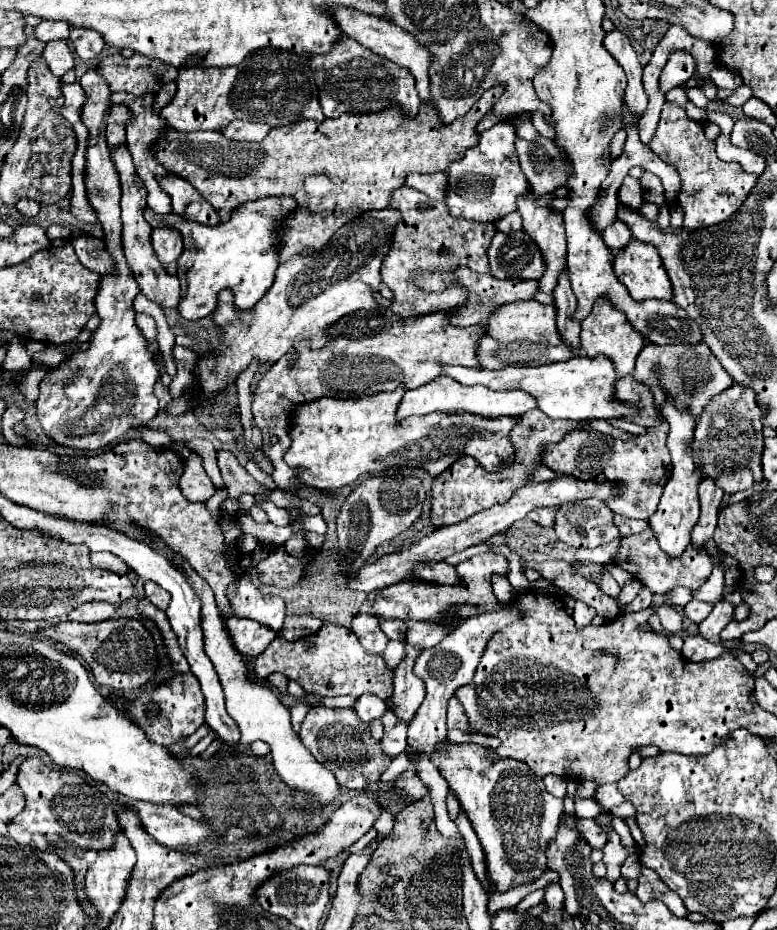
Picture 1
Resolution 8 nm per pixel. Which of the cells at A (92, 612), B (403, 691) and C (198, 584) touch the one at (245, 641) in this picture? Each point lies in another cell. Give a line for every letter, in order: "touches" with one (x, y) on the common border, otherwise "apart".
A: apart
B: apart
C: touches (231, 638)

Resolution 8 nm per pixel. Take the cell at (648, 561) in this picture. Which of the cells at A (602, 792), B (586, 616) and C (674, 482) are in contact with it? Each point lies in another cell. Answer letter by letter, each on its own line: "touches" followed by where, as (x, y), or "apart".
A: apart
B: apart
C: touches (660, 545)

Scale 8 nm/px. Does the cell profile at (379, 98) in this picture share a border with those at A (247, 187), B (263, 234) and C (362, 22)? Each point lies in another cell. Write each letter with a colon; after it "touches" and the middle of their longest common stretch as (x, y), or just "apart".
A: touches (378, 110)
B: apart
C: touches (391, 61)

